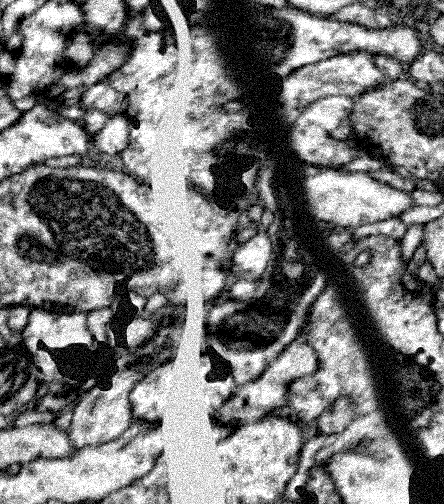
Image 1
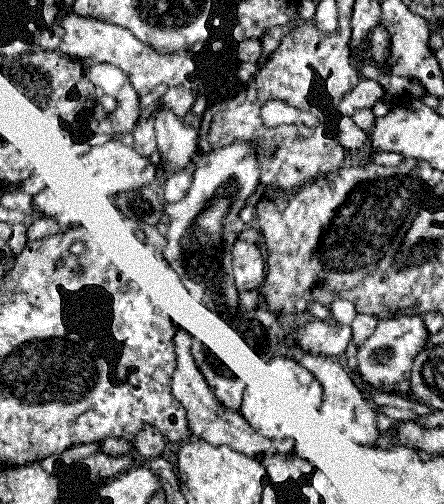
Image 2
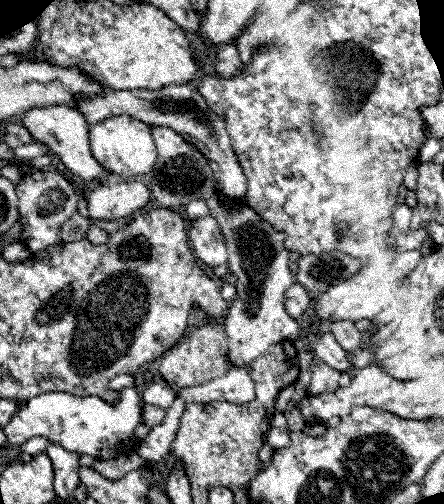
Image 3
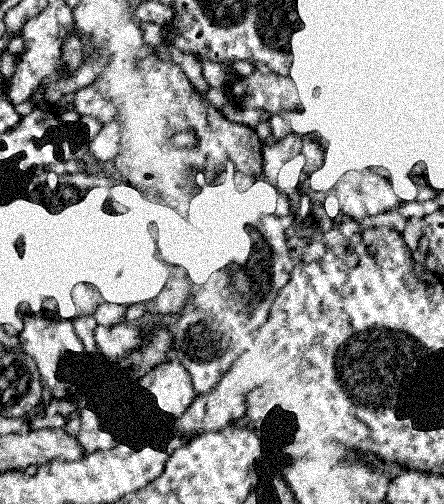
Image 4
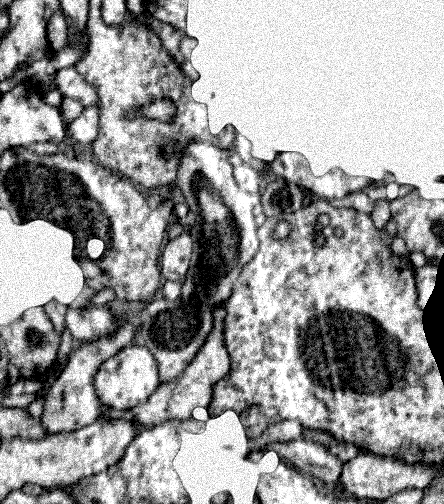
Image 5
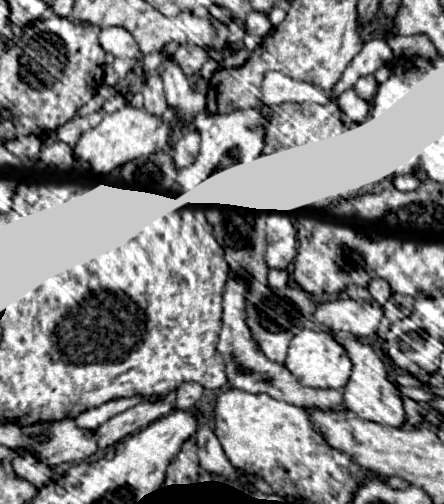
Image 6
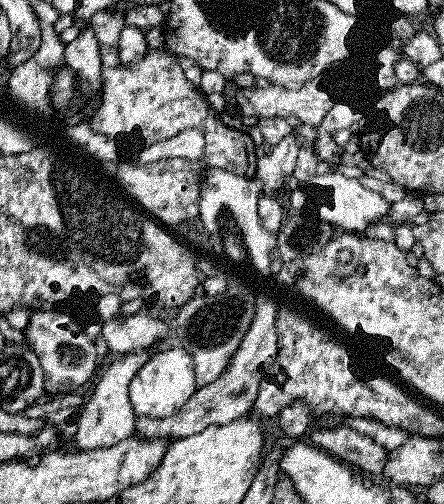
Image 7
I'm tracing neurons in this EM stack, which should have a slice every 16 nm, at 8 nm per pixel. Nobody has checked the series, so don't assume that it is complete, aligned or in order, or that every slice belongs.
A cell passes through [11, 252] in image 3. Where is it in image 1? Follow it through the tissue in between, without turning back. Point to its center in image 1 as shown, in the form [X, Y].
[18, 315]

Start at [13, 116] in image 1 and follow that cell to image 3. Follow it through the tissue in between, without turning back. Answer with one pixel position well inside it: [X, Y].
[66, 480]

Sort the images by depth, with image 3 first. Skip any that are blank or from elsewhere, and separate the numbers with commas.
3, 6, 7, 2, 5, 4, 1

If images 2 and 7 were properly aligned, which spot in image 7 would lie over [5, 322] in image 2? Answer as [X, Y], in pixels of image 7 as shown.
[419, 321]

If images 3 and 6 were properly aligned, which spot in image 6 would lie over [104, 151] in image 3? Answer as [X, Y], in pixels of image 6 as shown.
[340, 363]

